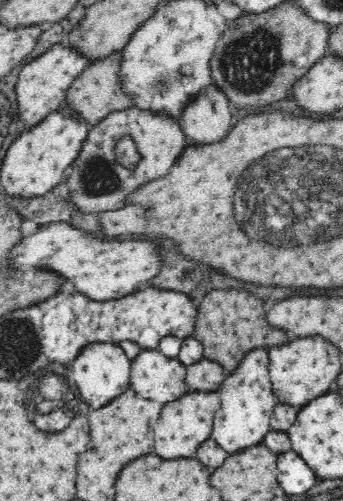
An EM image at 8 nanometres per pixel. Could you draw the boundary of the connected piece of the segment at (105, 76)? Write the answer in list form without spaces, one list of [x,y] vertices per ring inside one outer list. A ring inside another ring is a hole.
[[[115,52],[105,58],[96,59],[69,87],[66,105],[73,107],[91,126],[113,111],[134,107],[133,98],[124,91],[120,81],[122,55],[122,52]]]

